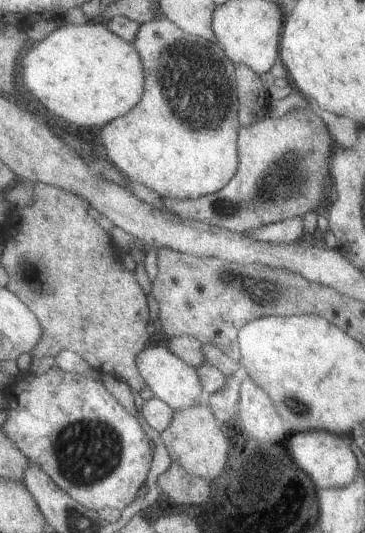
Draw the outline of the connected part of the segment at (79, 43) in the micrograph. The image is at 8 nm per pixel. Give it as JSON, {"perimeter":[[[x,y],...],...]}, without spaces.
{"perimeter":[[[88,21],[86,25],[66,25],[48,39],[34,45],[26,59],[22,61],[24,69],[24,87],[32,93],[32,101],[42,109],[48,109],[56,117],[78,125],[78,127],[96,127],[104,129],[106,125],[114,123],[116,119],[128,115],[136,105],[140,105],[146,93],[146,65],[136,49],[136,45],[118,33],[114,33],[108,23],[104,21]]]}

